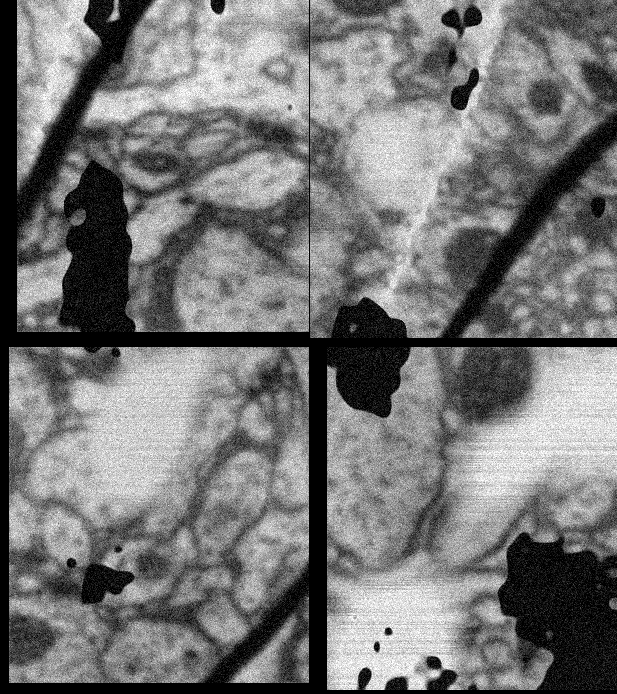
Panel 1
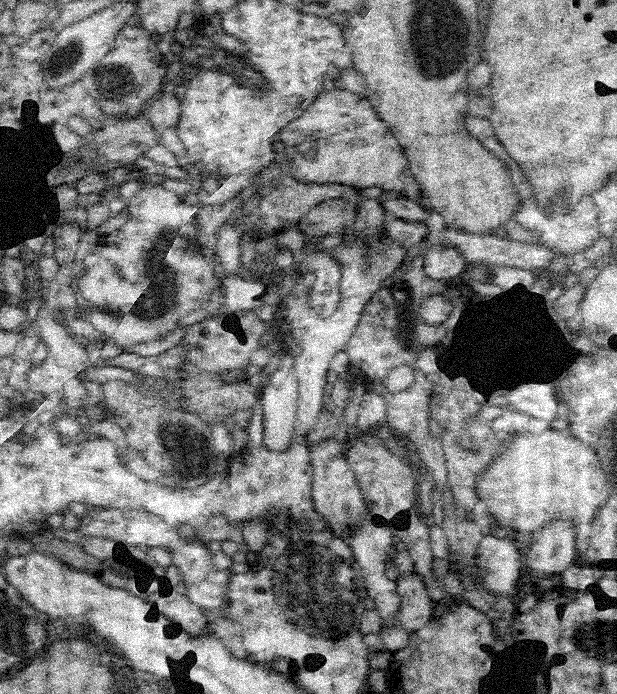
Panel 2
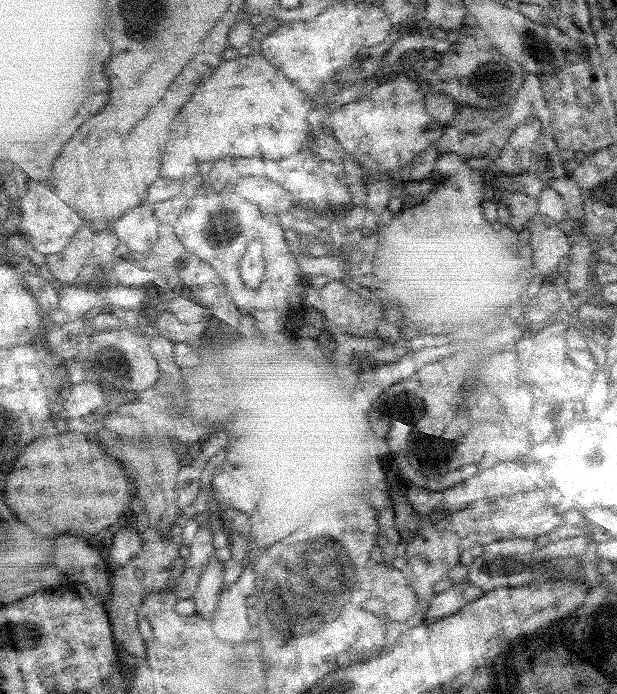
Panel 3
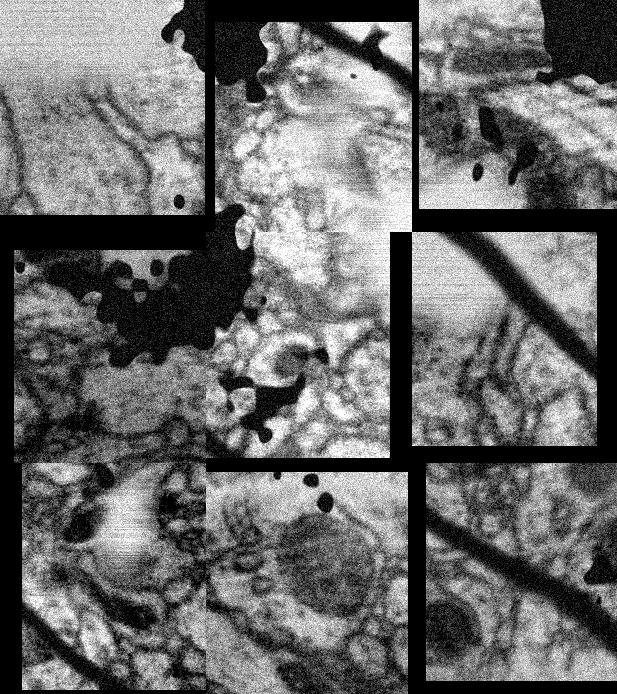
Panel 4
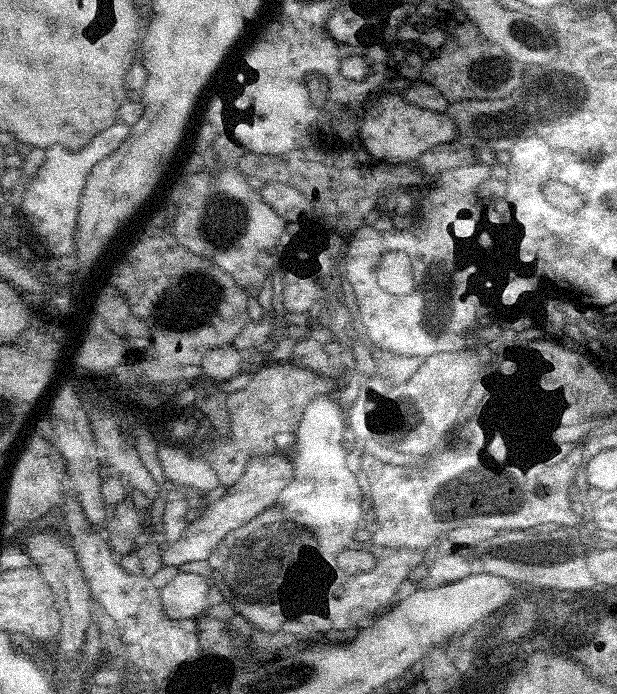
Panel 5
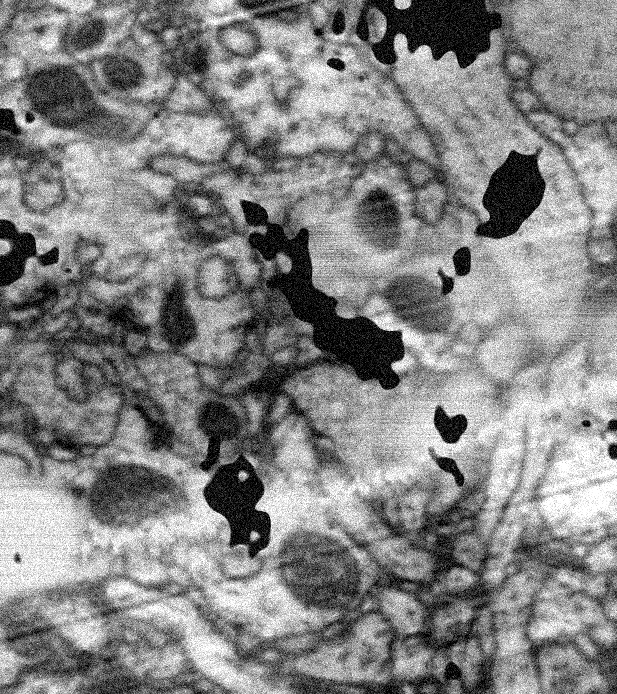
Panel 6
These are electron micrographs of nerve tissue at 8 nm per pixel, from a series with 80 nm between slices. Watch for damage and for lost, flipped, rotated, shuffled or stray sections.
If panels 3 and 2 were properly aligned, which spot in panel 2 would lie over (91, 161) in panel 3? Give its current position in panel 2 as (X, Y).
(492, 187)

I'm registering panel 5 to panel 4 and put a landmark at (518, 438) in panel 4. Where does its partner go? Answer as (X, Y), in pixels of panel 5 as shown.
(56, 690)

